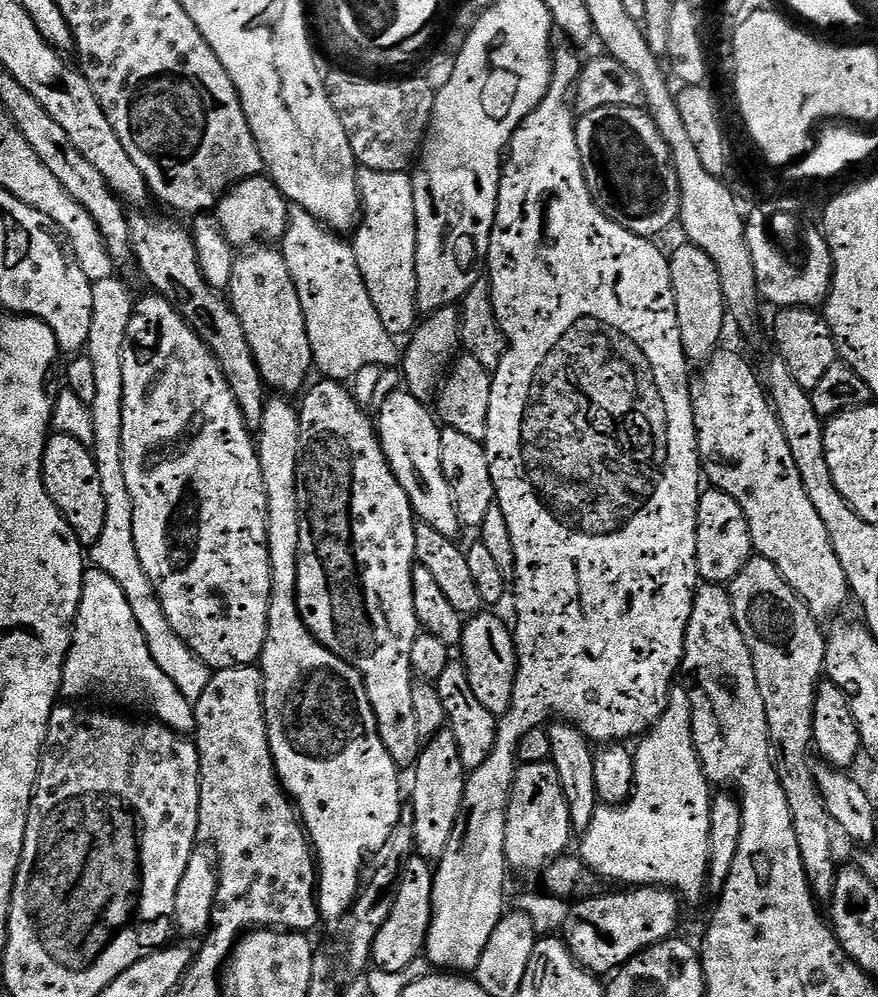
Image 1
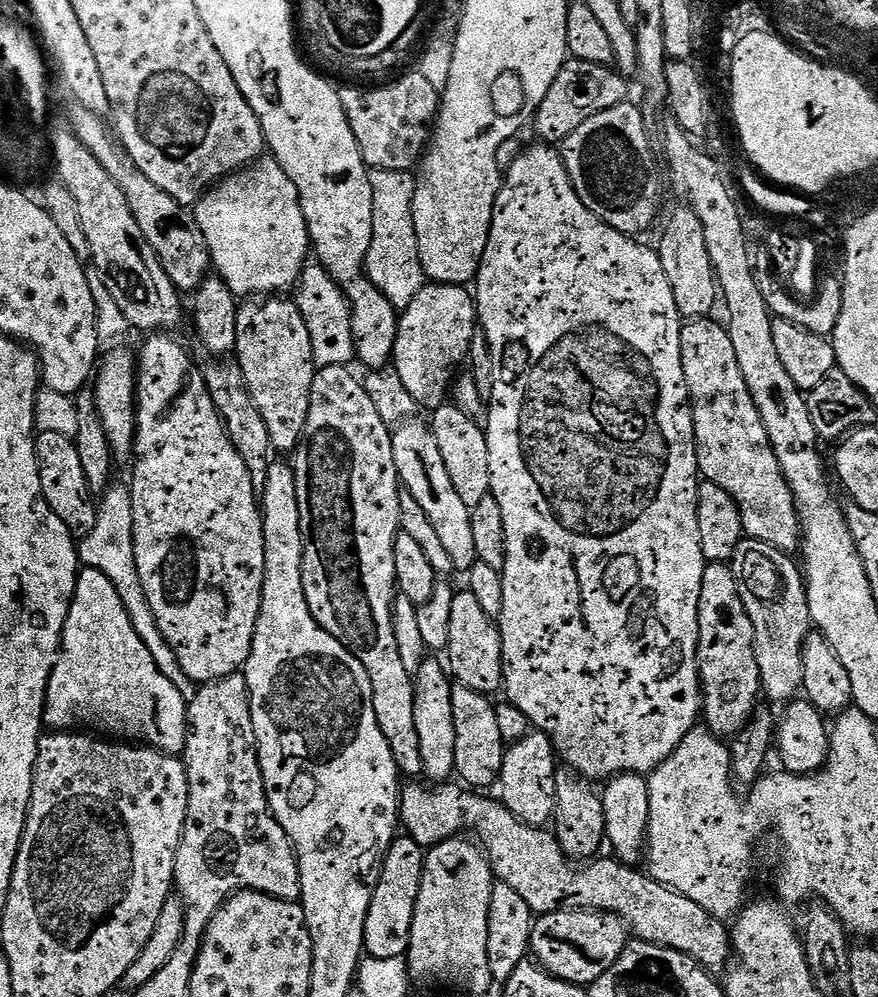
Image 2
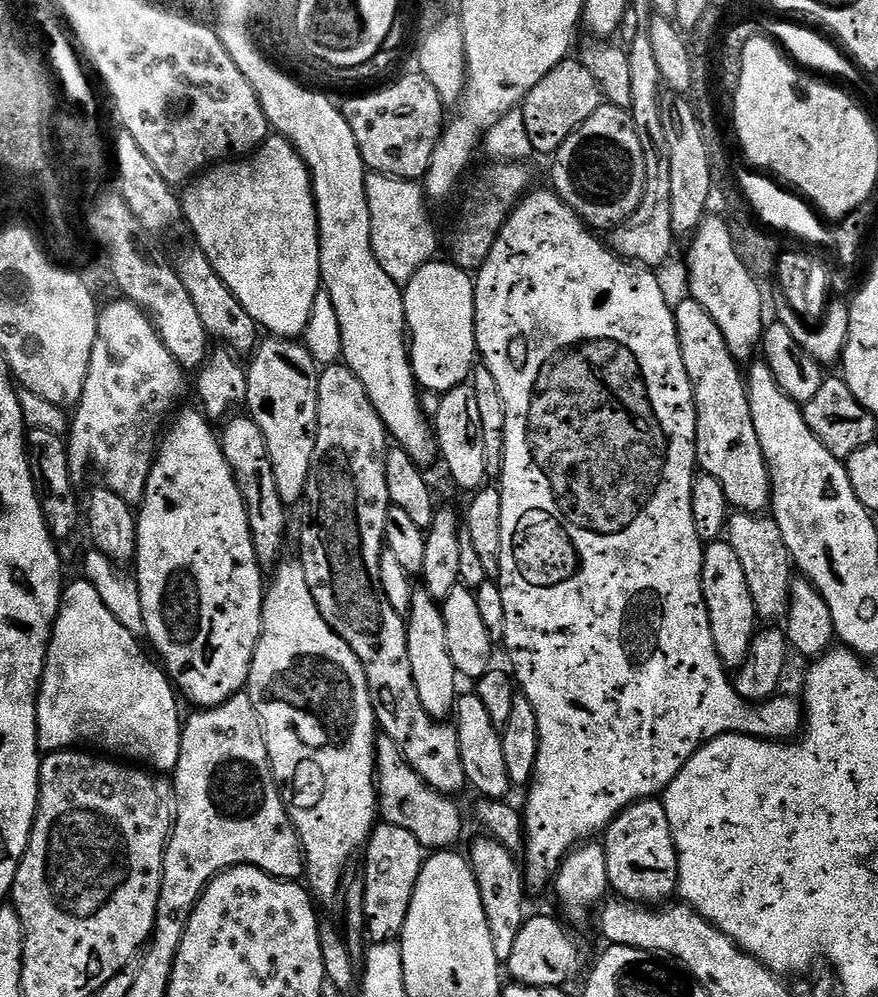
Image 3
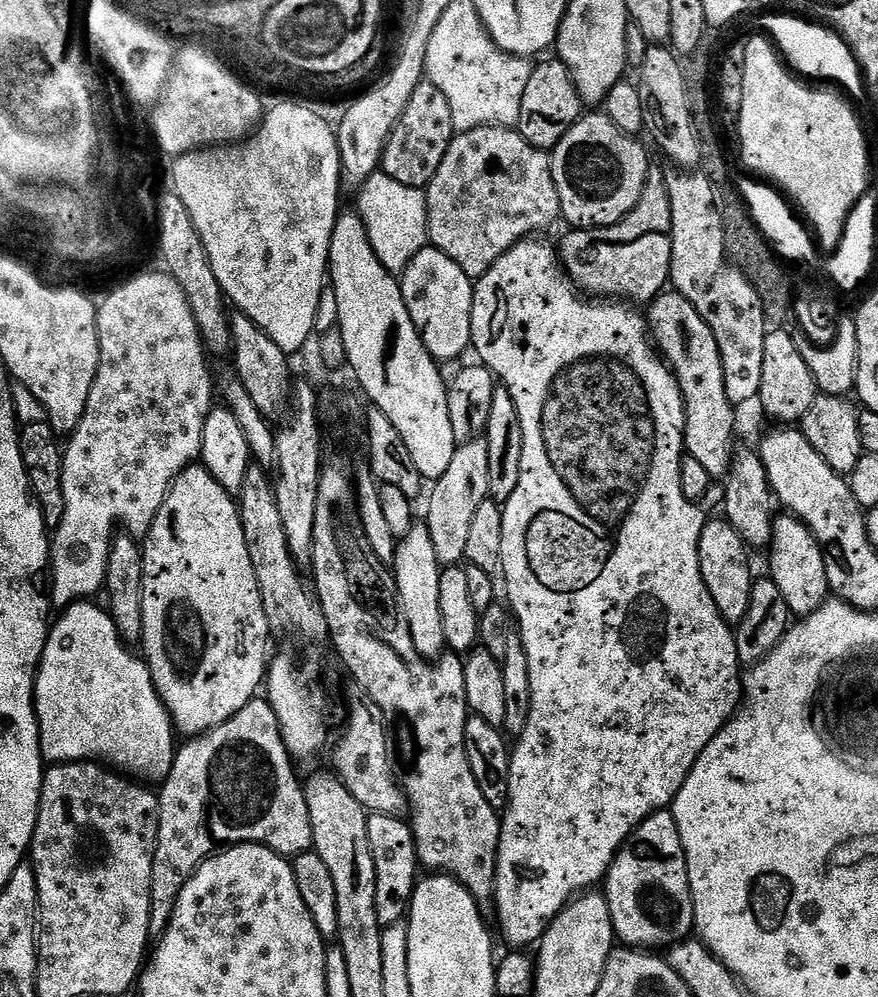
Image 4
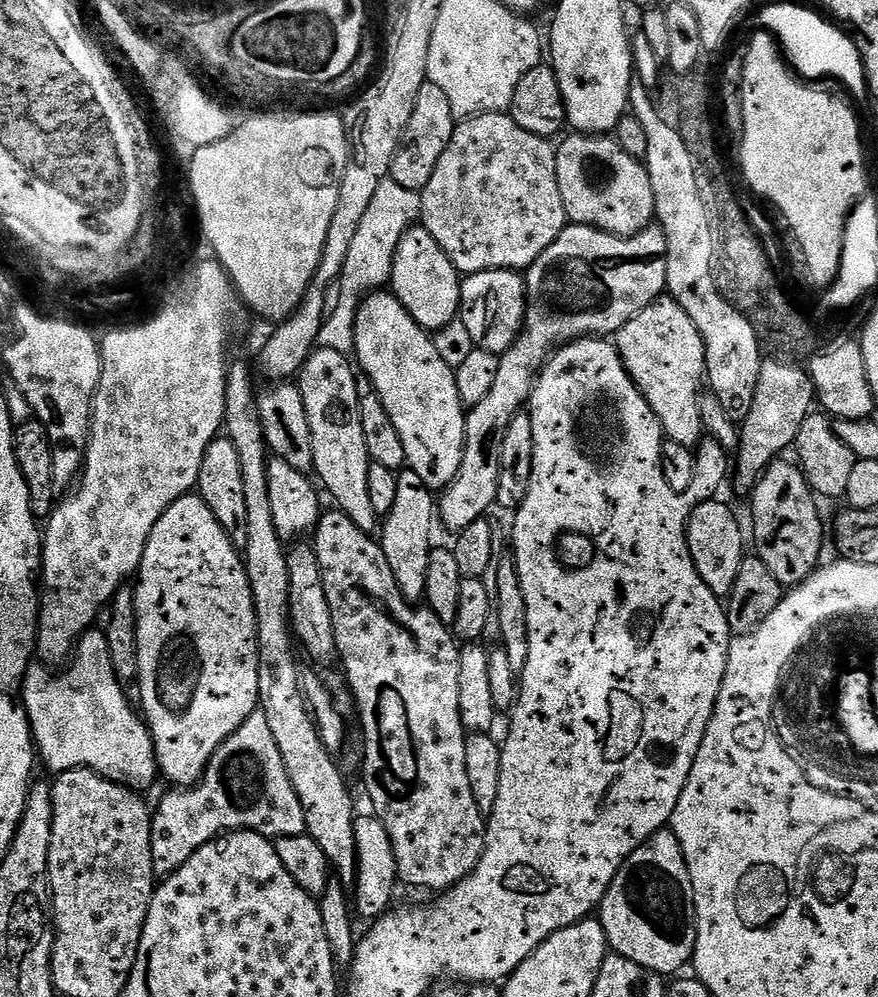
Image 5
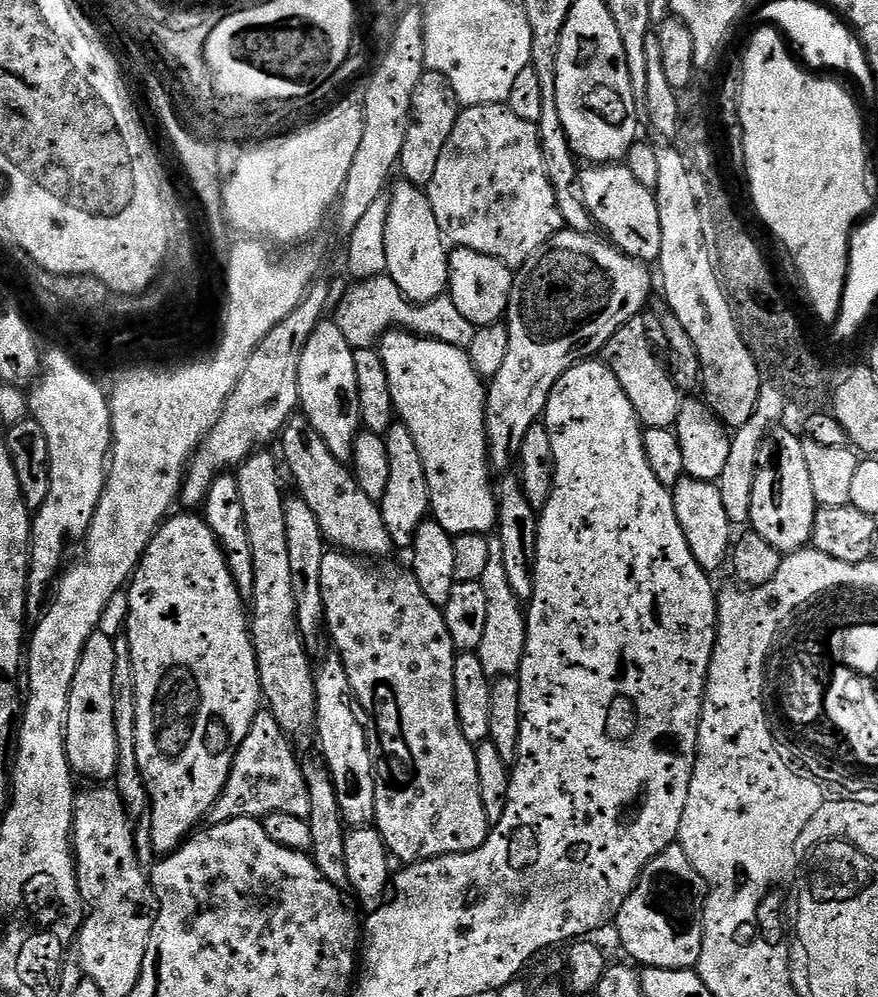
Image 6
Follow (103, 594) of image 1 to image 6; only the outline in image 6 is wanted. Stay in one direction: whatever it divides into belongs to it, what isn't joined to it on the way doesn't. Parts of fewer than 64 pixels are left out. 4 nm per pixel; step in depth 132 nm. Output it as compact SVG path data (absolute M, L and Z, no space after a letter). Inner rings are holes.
M104 630L93 632L86 642L86 650L82 650L78 674L74 674L70 690L64 741L73 773L81 772L92 782L108 782L115 777L118 752L114 738L114 639Z

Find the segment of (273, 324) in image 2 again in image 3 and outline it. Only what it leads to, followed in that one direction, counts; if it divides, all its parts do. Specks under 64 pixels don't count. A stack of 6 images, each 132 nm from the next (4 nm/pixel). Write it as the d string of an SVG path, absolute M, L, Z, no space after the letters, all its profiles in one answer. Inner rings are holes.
M269 335L257 343L247 361L247 415L258 422L270 450L270 466L274 466L274 483L285 506L303 501L310 462L314 458L314 442L318 426L318 382L321 369L303 343L296 338Z

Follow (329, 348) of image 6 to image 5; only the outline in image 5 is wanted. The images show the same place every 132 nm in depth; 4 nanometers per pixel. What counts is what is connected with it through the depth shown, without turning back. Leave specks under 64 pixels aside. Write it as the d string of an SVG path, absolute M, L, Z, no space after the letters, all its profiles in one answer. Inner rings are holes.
M317 347L298 373L298 387L306 406L306 418L310 418L315 479L322 488L324 483L323 491L332 495L336 503L333 505L347 514L358 530L372 534L377 531L378 517L374 505L370 503L370 461L366 450L366 434L362 434L357 375L357 369L349 357L338 354L338 350Z

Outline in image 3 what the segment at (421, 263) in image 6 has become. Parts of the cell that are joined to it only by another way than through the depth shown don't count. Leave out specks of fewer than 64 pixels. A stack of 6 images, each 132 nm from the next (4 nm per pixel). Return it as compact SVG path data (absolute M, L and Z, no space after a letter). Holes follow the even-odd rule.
M437 258L422 266L422 270L418 270L418 274L414 274L414 278L410 278L410 282L402 288L412 372L417 385L425 393L443 394L454 390L471 377L478 364L476 286L469 273L444 260Z

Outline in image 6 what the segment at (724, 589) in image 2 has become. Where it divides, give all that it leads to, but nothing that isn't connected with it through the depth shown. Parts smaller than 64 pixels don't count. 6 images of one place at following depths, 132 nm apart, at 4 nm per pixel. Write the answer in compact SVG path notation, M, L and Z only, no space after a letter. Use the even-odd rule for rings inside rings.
M684 475L670 491L674 514L678 514L680 532L686 534L688 551L694 554L698 566L702 566L705 572L715 574L723 564L725 567L726 557L734 540L734 525L730 518L726 518L726 509L722 507L722 494L718 494L718 486L715 482L699 481L698 478Z

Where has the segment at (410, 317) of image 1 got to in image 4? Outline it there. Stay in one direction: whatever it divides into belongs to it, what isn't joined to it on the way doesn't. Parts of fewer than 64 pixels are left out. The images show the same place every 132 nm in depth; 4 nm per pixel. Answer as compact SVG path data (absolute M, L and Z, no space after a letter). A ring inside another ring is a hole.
M378 171L366 180L358 193L358 211L370 234L370 246L378 254L378 262L393 274L402 274L422 249L429 247L428 197L425 189L402 186L390 174Z

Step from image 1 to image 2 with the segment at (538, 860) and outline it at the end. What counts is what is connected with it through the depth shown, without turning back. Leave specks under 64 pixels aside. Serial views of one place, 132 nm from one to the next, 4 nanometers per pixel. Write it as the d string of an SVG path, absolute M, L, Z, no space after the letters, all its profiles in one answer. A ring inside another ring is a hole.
M528 731L521 740L513 740L507 745L498 781L499 799L522 822L547 825L556 811L557 767L558 757L548 735Z

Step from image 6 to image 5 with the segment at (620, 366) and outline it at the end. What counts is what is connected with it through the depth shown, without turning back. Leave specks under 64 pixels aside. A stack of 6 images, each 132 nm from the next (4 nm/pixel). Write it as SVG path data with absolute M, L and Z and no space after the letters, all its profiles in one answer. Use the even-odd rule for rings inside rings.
M661 294L614 333L614 343L630 378L646 398L650 410L654 410L665 437L695 449L705 435L698 404L708 367L702 334L698 334L698 326L694 326L690 314L672 296Z

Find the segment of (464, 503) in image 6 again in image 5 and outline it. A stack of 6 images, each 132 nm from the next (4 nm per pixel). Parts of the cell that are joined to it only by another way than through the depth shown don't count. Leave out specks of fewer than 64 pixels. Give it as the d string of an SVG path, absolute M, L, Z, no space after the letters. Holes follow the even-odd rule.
M381 290L373 292L370 296L365 296L360 304L358 318L356 319L356 329L354 330L354 342L356 343L356 350L354 353L355 363L358 365L359 371L370 378L370 382L374 386L378 398L382 398L382 406L386 406L386 414L390 414L390 422L394 422L394 426L398 430L399 436L402 438L402 446L406 446L406 458L408 459L407 467L414 474L418 474L418 478L422 478L422 482L426 482L428 488L433 490L443 490L447 488L450 482L454 482L454 478L462 466L464 439L466 438L466 422L464 421L466 409L464 403L460 401L460 395L458 394L456 373L449 364L442 362L442 358L438 355L438 350L436 349L435 339L433 339L425 329L421 328L418 322L414 322L414 318L402 306L402 302L398 297L392 295L391 291Z

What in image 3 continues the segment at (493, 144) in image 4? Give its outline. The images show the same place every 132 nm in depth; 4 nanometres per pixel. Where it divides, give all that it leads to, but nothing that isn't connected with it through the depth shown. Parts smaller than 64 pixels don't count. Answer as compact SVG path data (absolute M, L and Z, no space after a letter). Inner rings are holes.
M492 162L480 172L480 177L463 189L459 197L460 209L456 212L456 225L452 228L451 263L472 274L486 262L506 218L533 187L532 172L524 162Z

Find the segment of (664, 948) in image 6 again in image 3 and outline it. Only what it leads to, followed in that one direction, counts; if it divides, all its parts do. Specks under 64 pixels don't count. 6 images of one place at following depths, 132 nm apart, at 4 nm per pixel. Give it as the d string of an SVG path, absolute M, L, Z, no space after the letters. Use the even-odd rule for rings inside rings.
M663 799L640 800L636 804L631 804L624 812L619 812L603 833L602 843L606 854L608 883L611 891L617 897L631 900L633 904L660 906L671 901L677 895L680 883L678 878L678 854L674 846L670 822L666 818Z

